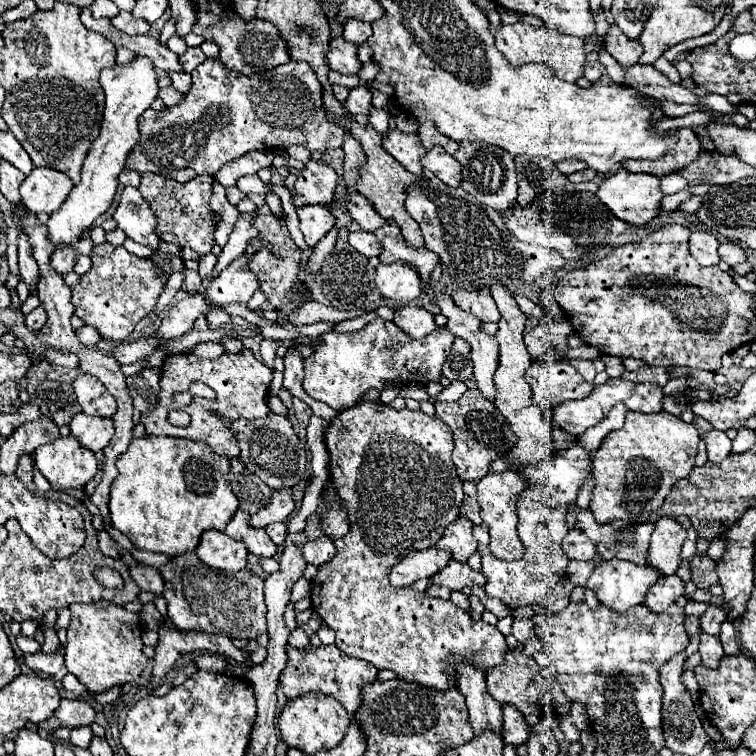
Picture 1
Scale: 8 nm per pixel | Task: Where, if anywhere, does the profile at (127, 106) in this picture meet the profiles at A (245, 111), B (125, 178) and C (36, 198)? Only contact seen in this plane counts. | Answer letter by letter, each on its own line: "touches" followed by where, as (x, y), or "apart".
A: touches (138, 136)
B: touches (119, 174)
C: touches (63, 202)

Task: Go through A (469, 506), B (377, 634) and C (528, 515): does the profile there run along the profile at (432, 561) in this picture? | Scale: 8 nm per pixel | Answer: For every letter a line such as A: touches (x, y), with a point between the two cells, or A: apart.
A: apart
B: touches (399, 562)
C: apart

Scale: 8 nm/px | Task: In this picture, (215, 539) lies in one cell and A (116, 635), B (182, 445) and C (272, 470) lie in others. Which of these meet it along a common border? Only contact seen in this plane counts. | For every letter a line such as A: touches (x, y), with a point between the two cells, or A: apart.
A: apart
B: touches (206, 531)
C: apart

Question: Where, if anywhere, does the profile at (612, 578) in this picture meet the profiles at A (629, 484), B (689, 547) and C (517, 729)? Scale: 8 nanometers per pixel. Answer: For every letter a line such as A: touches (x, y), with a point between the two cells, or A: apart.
A: apart
B: apart
C: apart

